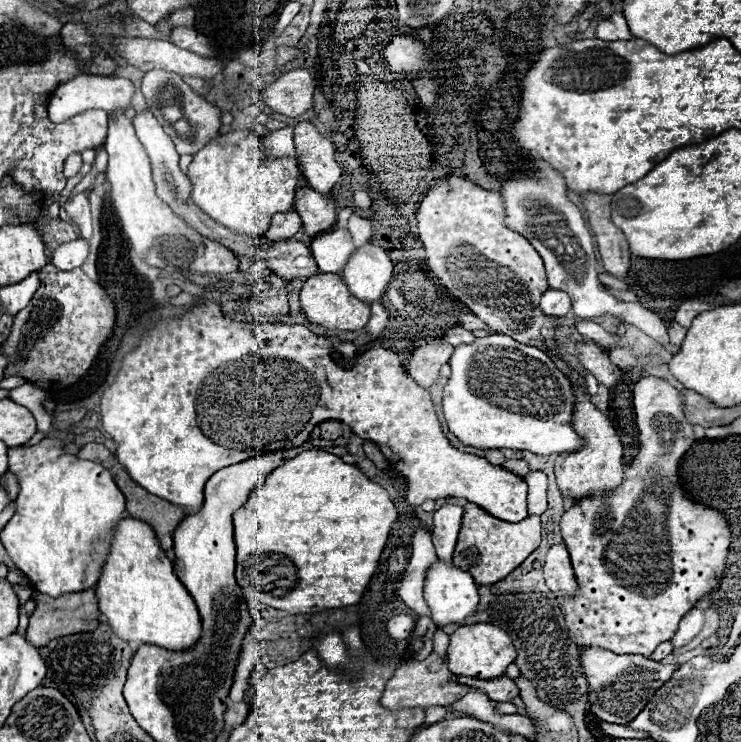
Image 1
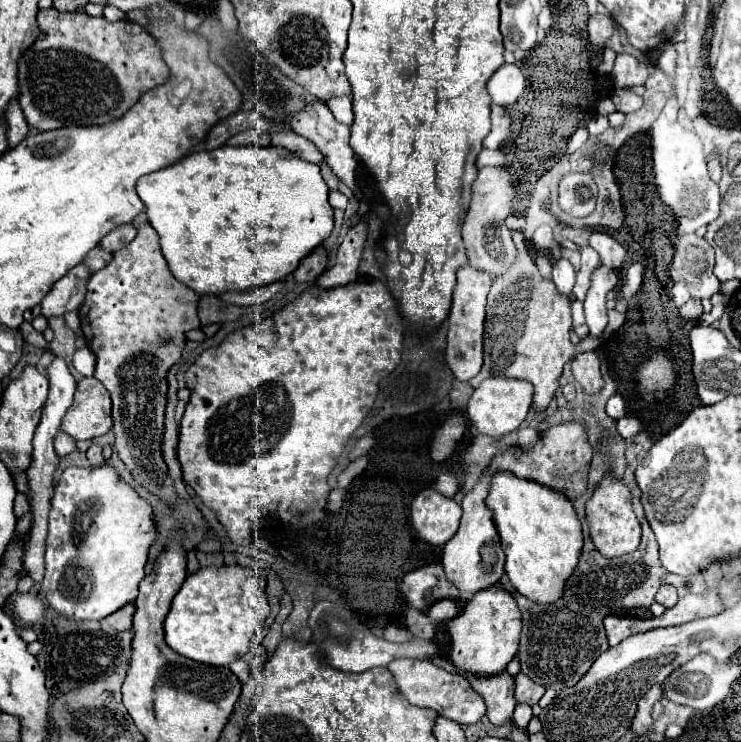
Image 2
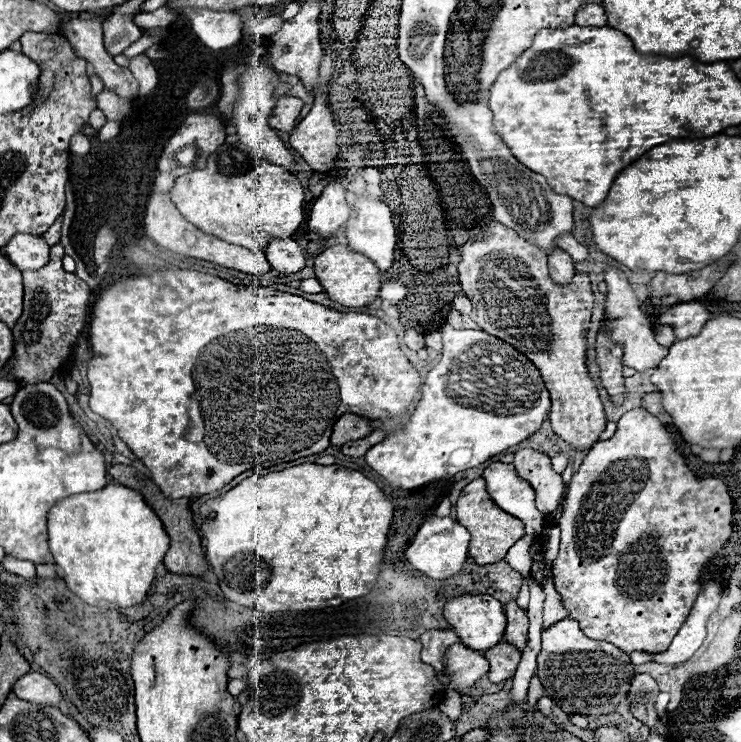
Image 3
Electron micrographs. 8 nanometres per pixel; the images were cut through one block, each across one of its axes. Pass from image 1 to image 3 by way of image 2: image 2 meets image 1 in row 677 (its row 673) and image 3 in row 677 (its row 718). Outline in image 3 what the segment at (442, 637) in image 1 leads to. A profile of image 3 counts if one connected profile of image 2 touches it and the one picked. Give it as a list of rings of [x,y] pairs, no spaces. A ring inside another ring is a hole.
[[[462,642],[450,646],[450,650],[444,656],[446,662],[446,674],[450,674],[450,690],[462,690],[474,686],[484,674],[488,674],[488,660],[484,658],[484,652],[472,650],[464,646]]]

